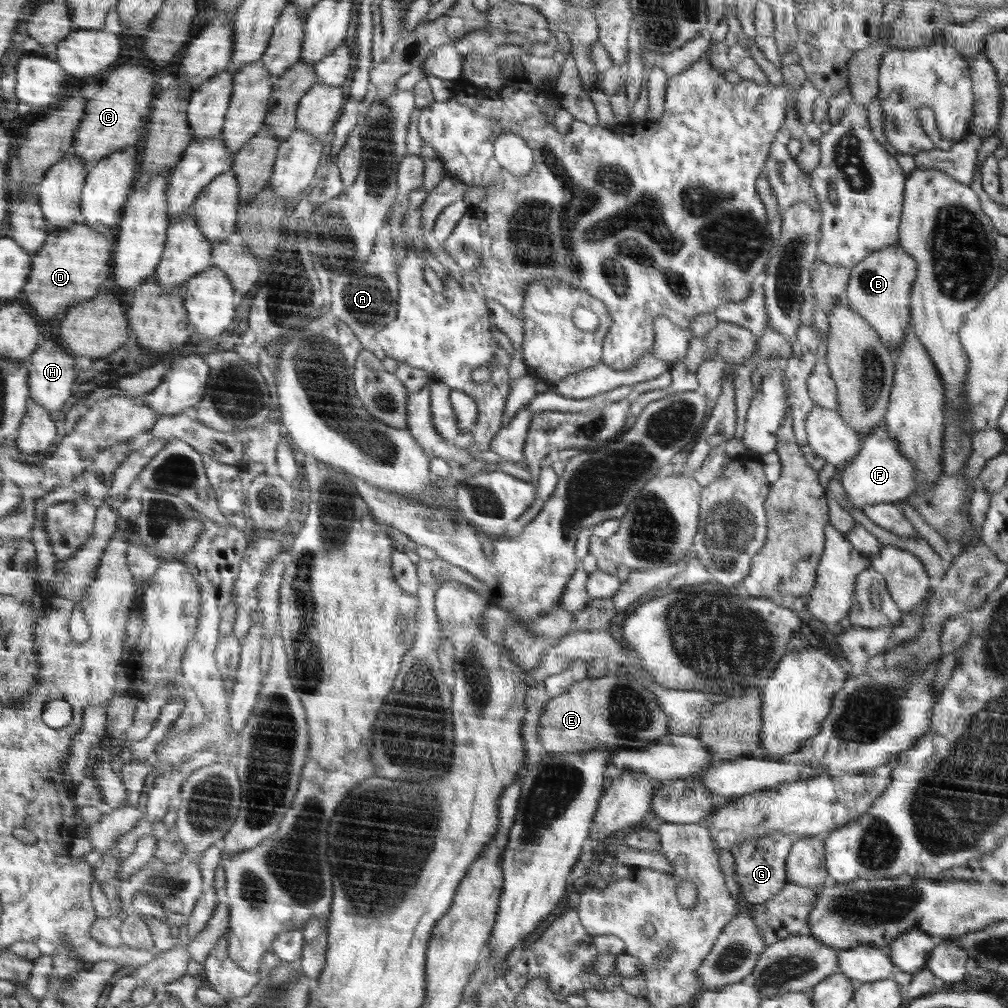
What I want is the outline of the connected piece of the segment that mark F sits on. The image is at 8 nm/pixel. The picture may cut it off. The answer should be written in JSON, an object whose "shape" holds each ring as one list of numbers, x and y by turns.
{"shape":[[884,426,862,437,862,450,838,476,850,504,863,508,867,504,896,503,908,499,916,491,913,462,902,452]]}

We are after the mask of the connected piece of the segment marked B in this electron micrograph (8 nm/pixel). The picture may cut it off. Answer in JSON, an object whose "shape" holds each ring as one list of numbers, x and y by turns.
{"shape":[[899,243,868,254,867,258,851,268,850,282,844,292,848,304,868,320,878,333,880,342,892,348,892,352,898,352,900,344,907,339,906,332,911,321,910,295,917,272,916,261]]}

